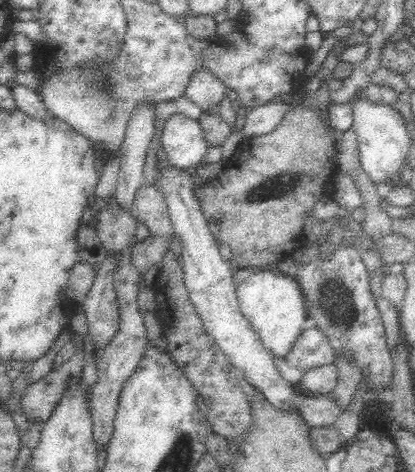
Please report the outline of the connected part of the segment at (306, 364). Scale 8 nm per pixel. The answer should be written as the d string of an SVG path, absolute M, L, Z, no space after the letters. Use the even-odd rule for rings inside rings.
M317 328L302 330L283 358L291 369L297 369L302 375L311 369L334 363L331 344Z

